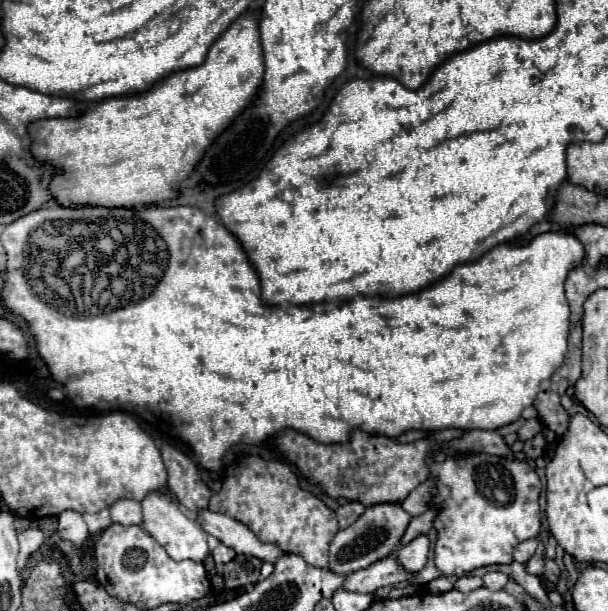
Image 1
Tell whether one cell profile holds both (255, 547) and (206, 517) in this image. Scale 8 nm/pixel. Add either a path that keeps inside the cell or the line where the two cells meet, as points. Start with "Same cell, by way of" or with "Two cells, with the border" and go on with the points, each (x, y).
Same cell, by way of (223, 526)

